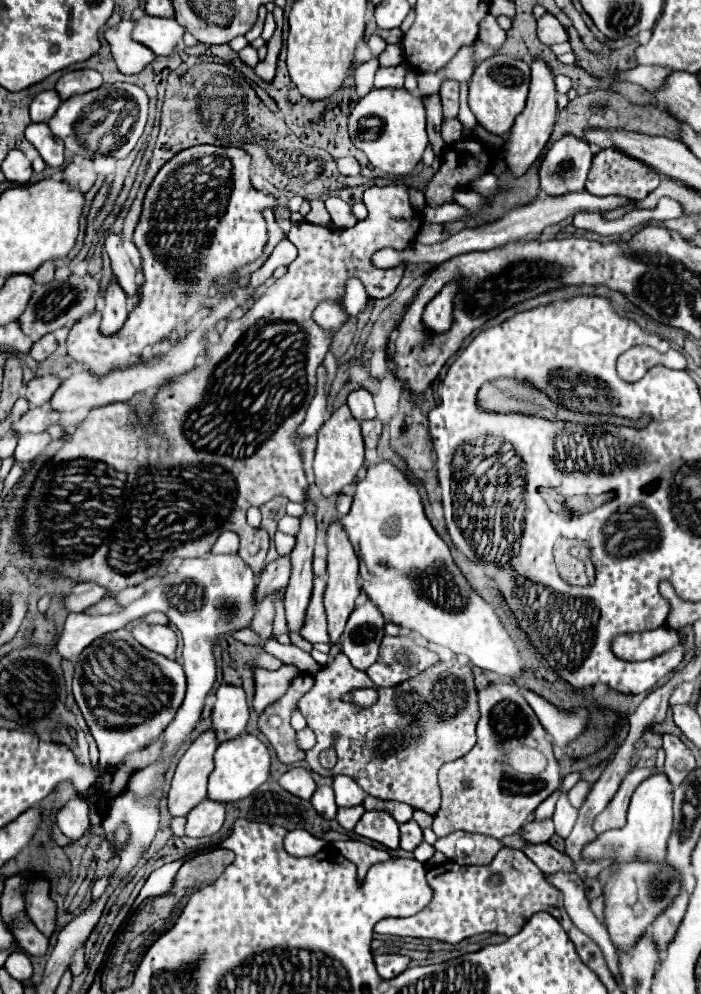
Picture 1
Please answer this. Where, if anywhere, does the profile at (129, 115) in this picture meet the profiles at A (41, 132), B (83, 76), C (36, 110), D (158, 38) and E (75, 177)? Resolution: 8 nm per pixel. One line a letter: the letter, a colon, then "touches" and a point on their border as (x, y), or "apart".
A: touches (57, 137)
B: touches (82, 93)
C: touches (55, 112)
D: apart
E: touches (81, 156)

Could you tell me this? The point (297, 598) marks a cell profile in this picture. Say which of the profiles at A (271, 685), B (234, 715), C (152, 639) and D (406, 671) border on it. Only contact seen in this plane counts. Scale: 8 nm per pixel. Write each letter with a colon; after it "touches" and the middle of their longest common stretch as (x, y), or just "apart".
A: apart
B: apart
C: apart
D: apart

